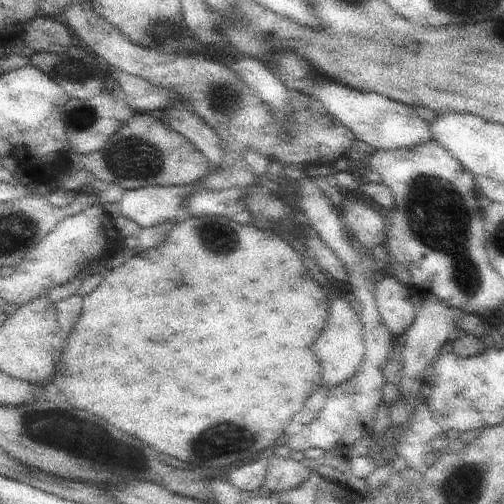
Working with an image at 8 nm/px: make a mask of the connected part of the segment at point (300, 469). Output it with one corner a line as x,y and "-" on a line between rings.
274,455
269,459
263,487
275,493
289,491
306,482
314,471
316,471
316,464

